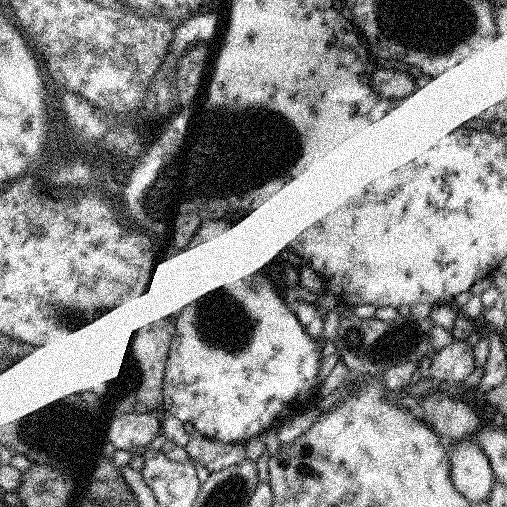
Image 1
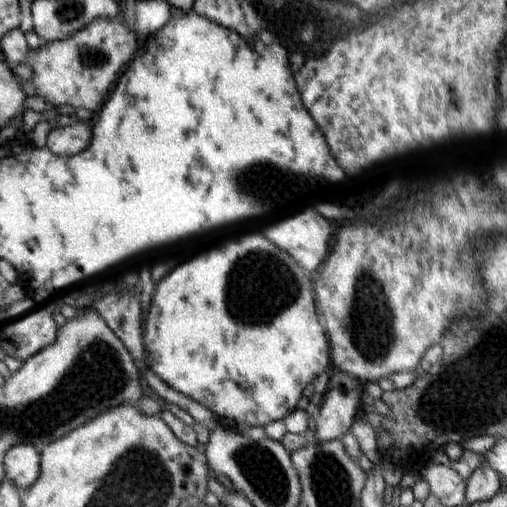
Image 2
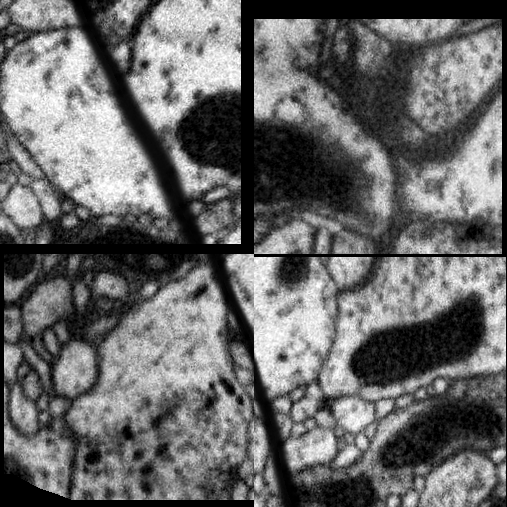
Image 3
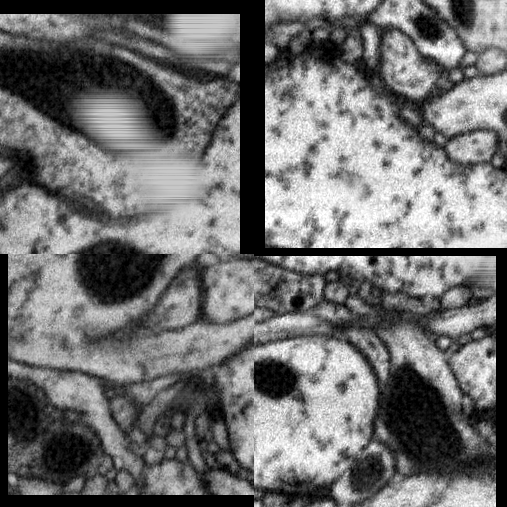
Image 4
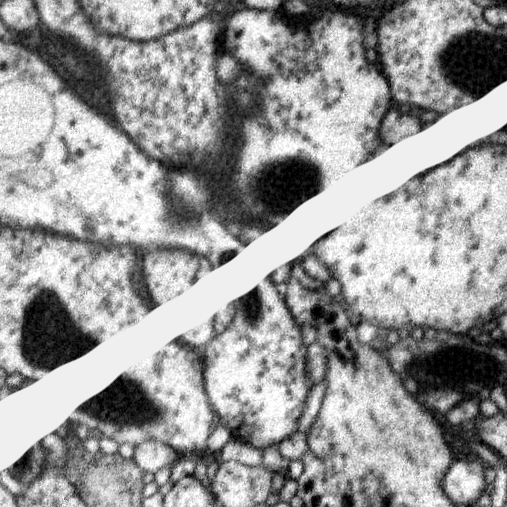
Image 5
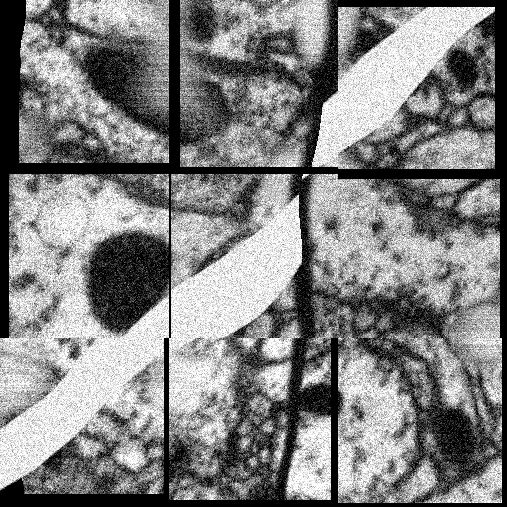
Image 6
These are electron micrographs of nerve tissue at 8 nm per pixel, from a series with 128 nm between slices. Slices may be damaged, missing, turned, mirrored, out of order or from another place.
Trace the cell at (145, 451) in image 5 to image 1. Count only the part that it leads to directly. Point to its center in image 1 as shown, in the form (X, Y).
(128, 431)

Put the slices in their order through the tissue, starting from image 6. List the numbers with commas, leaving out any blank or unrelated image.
6, 4, 2, 1, 3, 5

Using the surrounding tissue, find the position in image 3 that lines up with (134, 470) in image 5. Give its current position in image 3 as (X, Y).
(379, 422)

